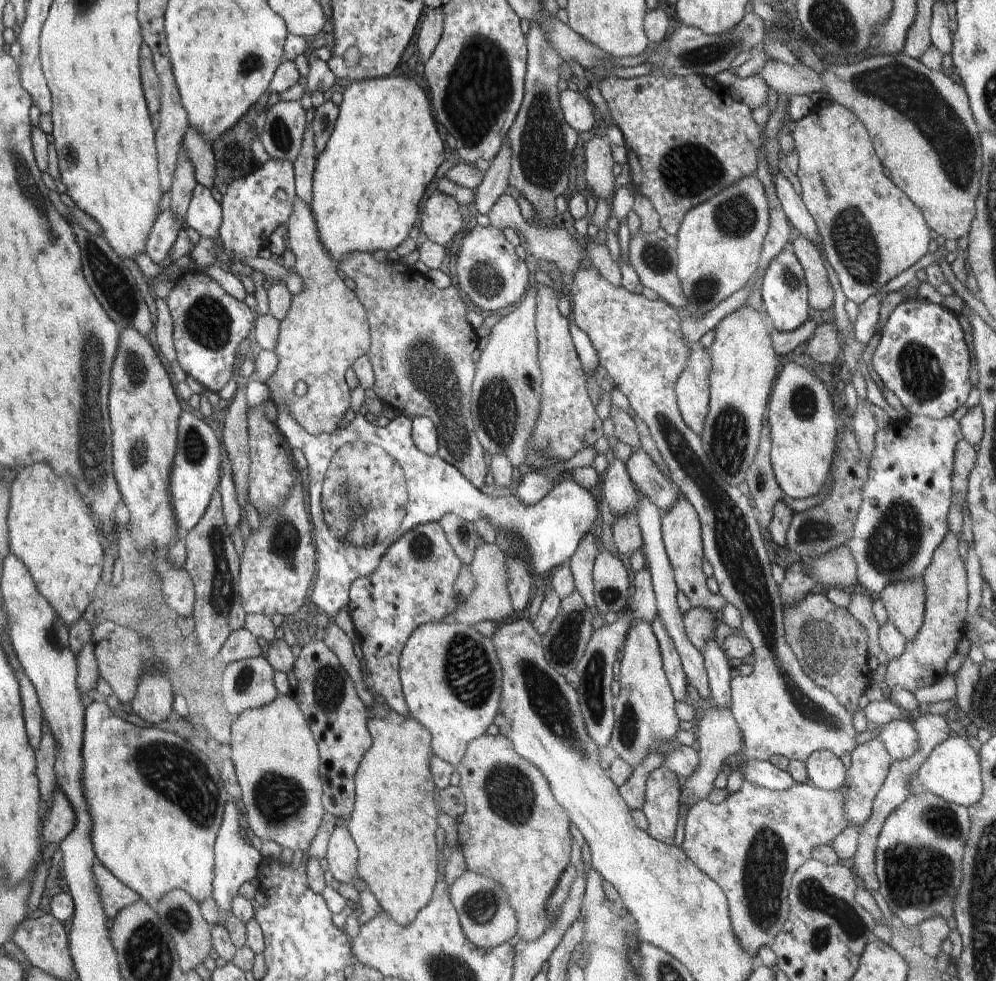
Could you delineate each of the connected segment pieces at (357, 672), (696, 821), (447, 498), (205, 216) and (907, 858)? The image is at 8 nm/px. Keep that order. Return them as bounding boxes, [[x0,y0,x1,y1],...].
[[324,620,374,709],[681,781,849,960],[275,403,599,619],[185,183,222,239],[875,792,971,927]]

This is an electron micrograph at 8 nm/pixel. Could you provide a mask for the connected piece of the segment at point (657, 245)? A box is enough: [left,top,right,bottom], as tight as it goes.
[629,228,687,310]

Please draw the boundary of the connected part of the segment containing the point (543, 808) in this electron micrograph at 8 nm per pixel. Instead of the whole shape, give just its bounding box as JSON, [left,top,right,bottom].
[455,733,573,942]

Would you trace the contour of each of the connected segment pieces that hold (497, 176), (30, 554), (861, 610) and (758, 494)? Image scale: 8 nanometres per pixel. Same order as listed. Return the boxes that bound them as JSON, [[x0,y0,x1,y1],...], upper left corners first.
[[473,139,511,214],[7,463,104,630],[847,591,890,664],[745,420,785,527]]

